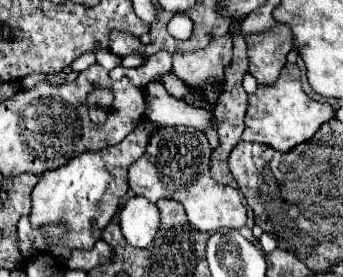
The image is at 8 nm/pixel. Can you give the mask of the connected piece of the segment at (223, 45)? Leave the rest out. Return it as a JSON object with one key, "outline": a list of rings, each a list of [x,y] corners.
{"outline":[[[231,35],[213,39],[205,49],[181,51],[173,55],[173,73],[189,87],[199,89],[207,81],[223,81],[223,67],[231,61]]]}

